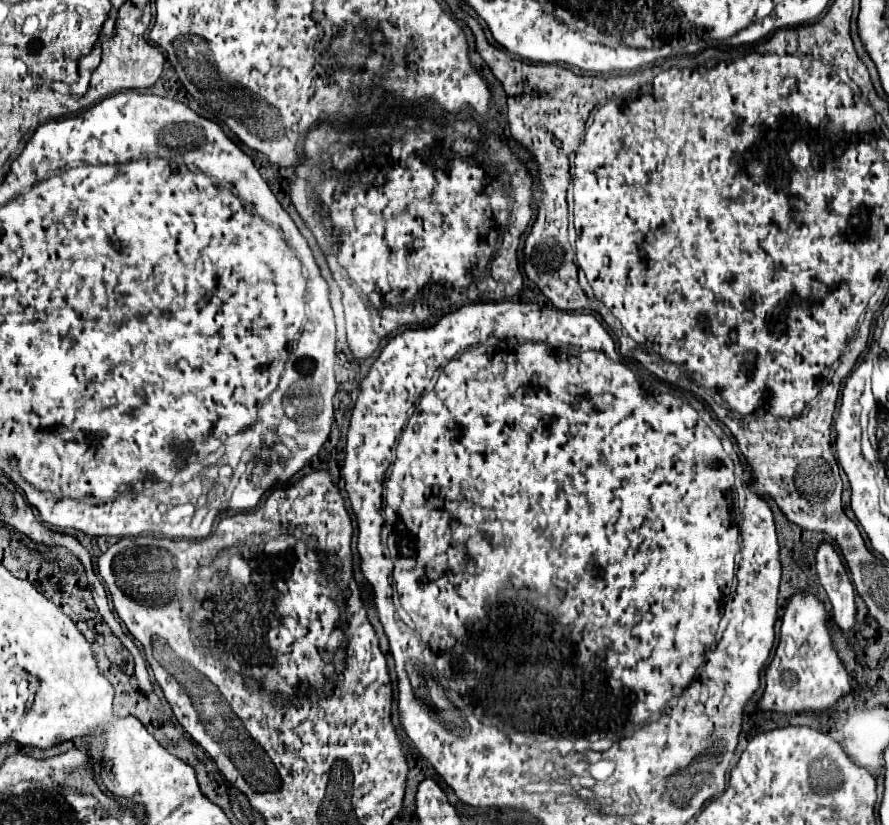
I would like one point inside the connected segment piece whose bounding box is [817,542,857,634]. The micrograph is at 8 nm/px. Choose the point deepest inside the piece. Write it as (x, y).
(834, 578)

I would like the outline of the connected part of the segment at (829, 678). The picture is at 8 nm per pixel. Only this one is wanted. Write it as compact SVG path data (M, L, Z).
M795 594L783 614L781 640L765 672L765 692L759 700L761 710L803 712L825 710L851 690L845 672L827 630L825 606L811 594Z

